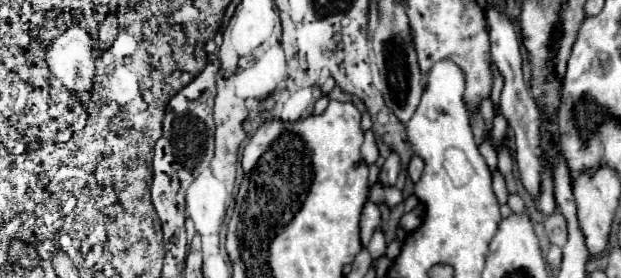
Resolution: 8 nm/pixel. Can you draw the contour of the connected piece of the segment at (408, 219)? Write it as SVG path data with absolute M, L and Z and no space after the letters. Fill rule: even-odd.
M419 204L415 210L411 210L409 214L403 214L399 226L405 230L405 232L411 232L415 230L419 224L421 224L421 214L423 214L423 206Z

